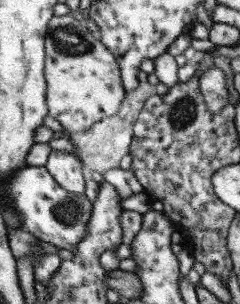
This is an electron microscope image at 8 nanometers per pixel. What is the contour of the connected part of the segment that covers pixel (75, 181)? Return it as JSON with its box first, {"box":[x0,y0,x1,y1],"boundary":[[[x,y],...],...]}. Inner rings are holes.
{"box":[45,149,84,194],"boundary":[[[52,149],[47,157],[45,168],[51,178],[64,190],[74,194],[83,194],[84,179],[80,161],[73,153]]]}

